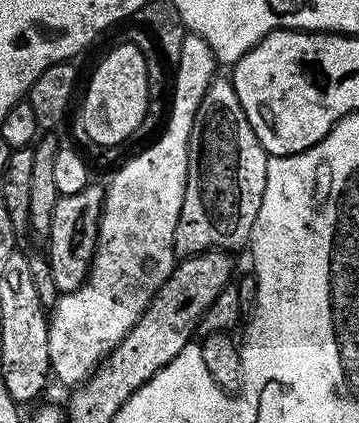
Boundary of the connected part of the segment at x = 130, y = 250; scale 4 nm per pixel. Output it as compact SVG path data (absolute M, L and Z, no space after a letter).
M187 34L183 38L183 50L179 50L175 68L177 77L171 80L171 103L167 108L167 123L163 131L148 147L133 154L137 156L131 157L105 188L105 209L101 212L101 224L97 228L97 250L84 284L73 292L58 295L56 304L52 305L49 316L49 366L55 380L61 384L76 386L85 383L85 379L93 375L109 351L139 322L141 315L149 309L155 293L173 273L173 239L187 186L189 135L195 110L199 110L199 102L203 102L203 94L207 94L207 86L215 79L216 72L213 71L218 71L219 65L211 46L207 46L203 38Z

